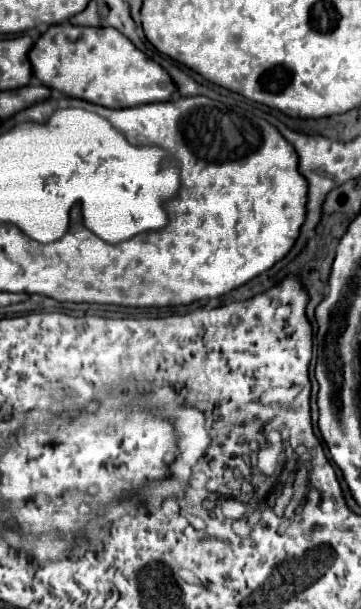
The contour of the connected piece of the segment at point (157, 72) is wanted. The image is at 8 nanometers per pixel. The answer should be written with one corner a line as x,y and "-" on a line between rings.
65,22
49,26
29,50
29,62
35,78
45,86
107,108
167,102
175,94
171,76
115,28
73,26

